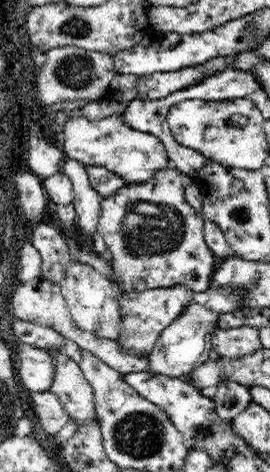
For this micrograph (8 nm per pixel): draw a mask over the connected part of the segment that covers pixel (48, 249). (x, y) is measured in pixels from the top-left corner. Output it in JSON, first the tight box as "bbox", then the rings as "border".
{"bbox":[31,222,71,285],"border":[[[42,222],[33,229],[31,243],[40,253],[42,259],[42,279],[60,285],[71,261],[68,243],[60,237],[56,227]]]}

